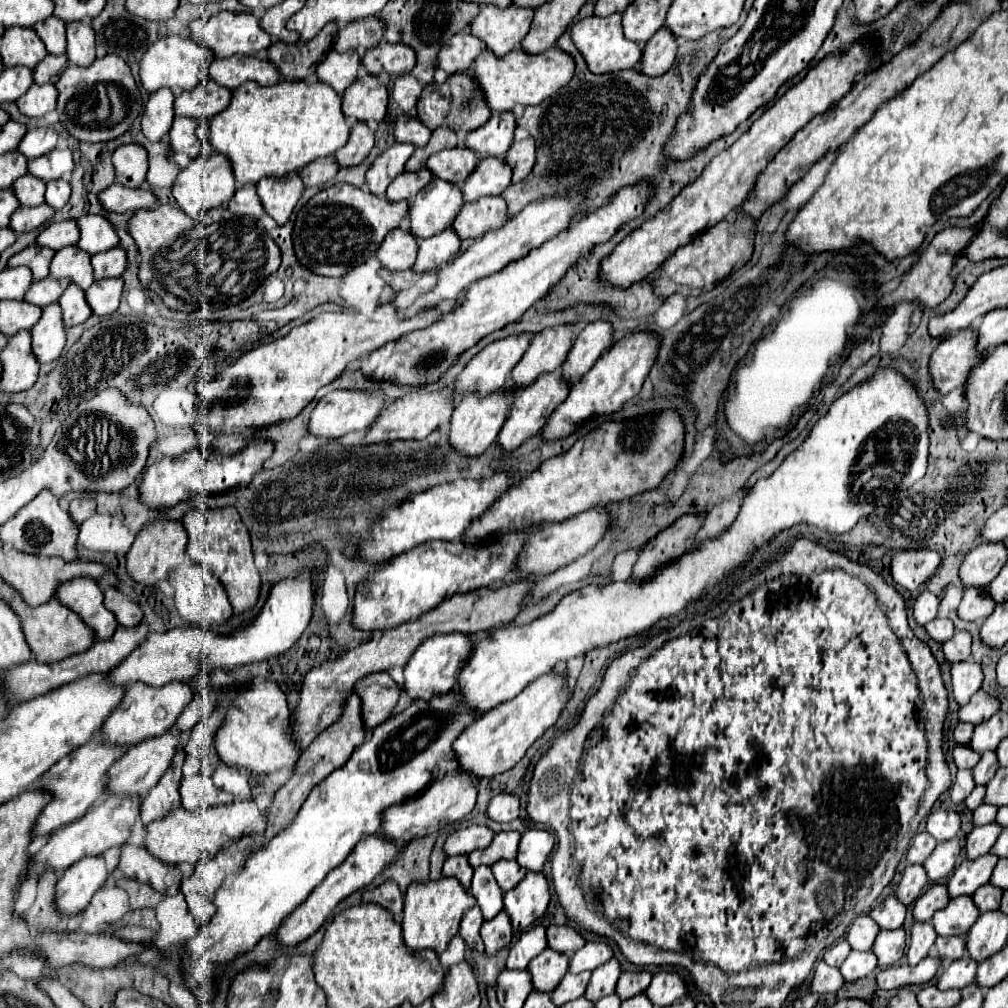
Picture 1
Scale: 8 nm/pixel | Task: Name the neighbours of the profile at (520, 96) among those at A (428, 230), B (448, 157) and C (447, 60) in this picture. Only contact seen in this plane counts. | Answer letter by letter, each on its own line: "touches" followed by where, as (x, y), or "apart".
A: apart
B: apart
C: touches (475, 58)

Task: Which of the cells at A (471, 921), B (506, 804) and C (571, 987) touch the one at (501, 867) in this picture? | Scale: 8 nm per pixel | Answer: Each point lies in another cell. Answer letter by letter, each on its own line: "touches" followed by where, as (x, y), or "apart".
A: apart
B: apart
C: apart

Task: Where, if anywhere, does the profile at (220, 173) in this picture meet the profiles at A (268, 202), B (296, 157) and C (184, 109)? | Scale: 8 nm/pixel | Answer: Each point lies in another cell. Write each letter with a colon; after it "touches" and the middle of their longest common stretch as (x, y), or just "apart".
A: apart
B: touches (230, 165)
C: apart

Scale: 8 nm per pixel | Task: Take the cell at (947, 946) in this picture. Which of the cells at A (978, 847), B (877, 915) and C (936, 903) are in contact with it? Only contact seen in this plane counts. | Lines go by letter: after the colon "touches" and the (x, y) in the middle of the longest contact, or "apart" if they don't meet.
A: apart
B: apart
C: apart

